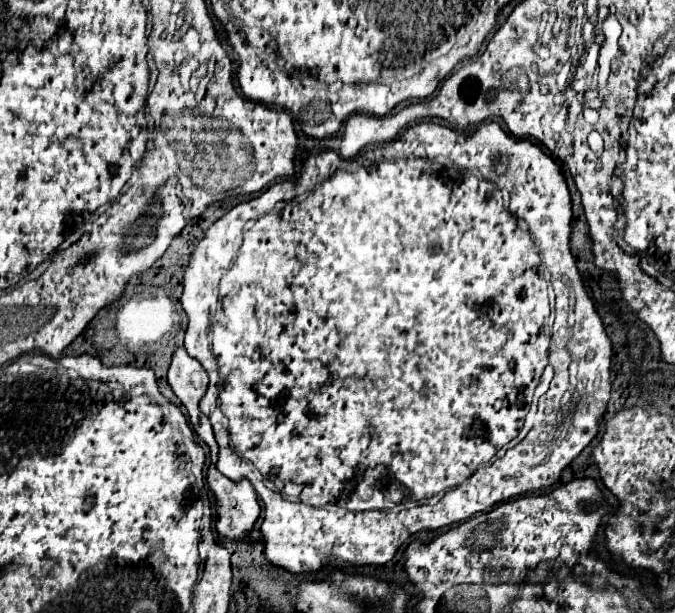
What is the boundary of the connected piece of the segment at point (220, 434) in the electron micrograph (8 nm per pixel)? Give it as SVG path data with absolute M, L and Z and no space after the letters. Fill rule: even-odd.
M418 123L410 127L402 136L399 136L394 141L377 145L375 149L370 149L365 152L364 155L357 155L352 159L342 159L340 155L336 155L336 153L332 153L332 151L326 151L326 153L320 153L320 155L314 155L314 157L308 157L306 161L304 161L304 165L302 165L302 173L290 183L290 181L284 181L284 183L278 183L278 185L274 185L274 187L270 187L266 193L262 193L262 195L258 195L256 199L252 199L252 201L248 201L248 203L240 203L240 205L236 205L234 209L230 209L222 219L218 219L208 231L206 231L206 235L204 235L204 239L196 245L196 249L194 249L194 253L190 255L190 265L186 267L186 273L184 273L184 291L182 291L182 297L180 297L180 303L182 303L182 309L186 311L186 315L188 315L188 329L185 331L184 336L184 347L194 359L198 359L200 363L202 363L202 367L206 369L206 373L210 375L210 383L208 383L208 389L206 389L206 393L204 393L204 397L200 399L200 411L204 413L204 415L208 415L210 417L210 423L212 423L212 427L214 427L214 435L216 435L216 443L220 445L220 453L218 453L218 463L216 463L216 467L220 469L220 473L222 475L226 475L226 477L230 477L232 481L238 481L238 479L242 479L242 477L246 477L252 485L254 485L254 489L256 489L256 493L258 493L258 497L262 499L262 503L264 503L264 521L262 521L262 535L264 535L264 541L266 541L266 549L264 549L264 553L266 553L266 557L274 563L274 565L280 565L280 567L284 567L284 569L288 569L288 571L292 571L292 573L308 573L308 571L318 571L320 567L322 567L322 563L326 561L326 559L338 559L338 561L346 561L346 563L356 563L356 565L386 565L388 561L392 561L394 559L394 555L396 555L396 551L412 537L412 535L416 535L416 533L422 533L422 531L436 531L436 529L442 529L442 527L446 527L446 525L452 525L452 523L458 523L458 521L466 521L466 519L470 519L472 515L476 515L476 513L482 513L482 511L488 511L492 505L496 505L496 503L502 503L502 501L508 501L508 499L512 499L512 497L518 497L518 495L522 495L522 493L528 493L528 491L534 491L534 489L542 489L542 487L550 487L550 485L554 485L556 481L558 481L558 477L560 477L560 473L562 473L562 469L572 461L572 459L576 459L580 453L582 453L582 449L596 437L596 433L598 433L598 421L600 421L600 417L604 415L604 411L606 411L606 403L608 403L608 399L611 397L611 380L610 380L610 372L611 372L611 357L612 357L612 344L610 339L608 339L608 335L606 335L606 331L604 331L604 325L602 325L602 321L600 321L600 317L598 317L598 313L596 313L596 309L594 309L594 305L592 305L592 301L590 301L590 297L586 295L586 291L584 291L584 285L582 285L582 279L580 279L580 275L578 275L578 271L576 271L576 267L574 267L574 259L572 259L572 255L570 255L570 249L568 249L568 237L570 237L570 219L572 219L572 211L570 211L570 193L568 193L568 187L566 187L566 183L564 183L564 179L562 179L562 175L560 175L560 169L556 167L556 163L550 159L550 157L546 157L542 151L540 151L540 147L536 147L534 143L530 143L528 139L514 139L514 137L510 137L508 133L504 133L496 123L488 123L488 125L480 125L478 129L474 129L472 133L468 133L468 135L464 135L464 133L458 133L458 131L452 131L451 128L445 127L442 125L429 123ZM548 271L550 271L550 281L552 281L552 289L554 289L554 293L558 295L556 297L556 307L555 307L555 321L553 324L553 334L552 334L552 325L550 325L550 297L548 297L548 285L550 285L550 281L548 281ZM554 371L556 371L556 377L554 377L554 381L570 381L570 387L568 387L568 391L564 393L564 397L562 397L562 401L566 401L566 405L564 403L560 403L560 417L562 417L562 421L558 423L558 427L554 429L554 433L552 433L552 437L548 435L544 435L542 439L540 439L540 433L534 431L529 432L531 430L531 424L524 425L522 428L522 423L524 423L524 417L526 417L527 421L533 422L533 416L535 411L537 410L538 404L538 411L537 414L540 415L540 397L545 394L548 390L550 382L554 376ZM228 433L230 433L230 443L234 445L234 449L236 449L236 453L240 455L240 457L244 457L244 459L248 459L262 475L274 475L276 477L276 481L292 481L292 483L296 483L296 485L300 485L302 487L302 493L298 495L300 497L300 501L302 503L290 503L290 501L286 501L286 499L282 499L282 495L278 493L278 491L272 491L272 489L268 489L268 487L264 487L264 483L262 483L262 477L260 477L260 473L256 473L256 469L252 469L250 465L244 465L244 461L240 459L240 457L236 457L236 453L234 453L234 449L228 445ZM506 452L506 471L500 471L500 467L484 467L482 471L476 471L478 467L480 467L480 463L486 463L486 461L490 461L494 455L498 457L504 456ZM444 491L448 491L434 507L428 507L428 505L416 505L416 507L412 507L412 509L404 509L404 511L400 511L400 513L394 513L394 511L388 511L388 509L392 509L394 505L398 505L398 503L402 503L404 499L414 499L414 501L424 501L424 499L430 499L430 497L434 497L434 495L438 495L438 493L444 493ZM328 503L334 503L334 505L340 505L340 507L344 507L344 509L348 509L348 511L352 511L352 513L346 513L346 515L336 515L334 511L328 511L328 509L324 509L322 505L328 505Z

